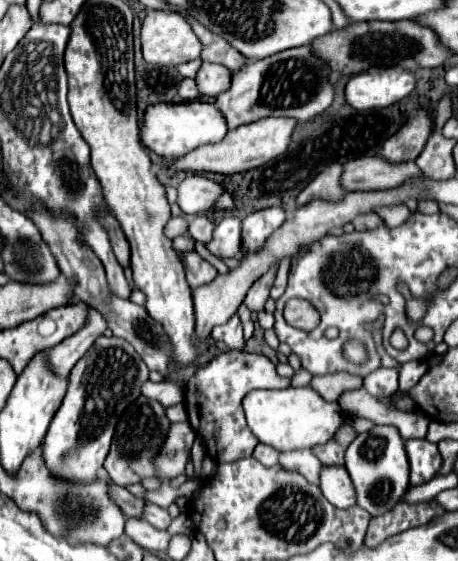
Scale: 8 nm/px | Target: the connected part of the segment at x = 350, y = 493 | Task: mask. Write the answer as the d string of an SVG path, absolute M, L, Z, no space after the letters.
M324 465L320 469L320 489L324 497L340 509L356 505L356 491L352 487L346 467L326 467Z

